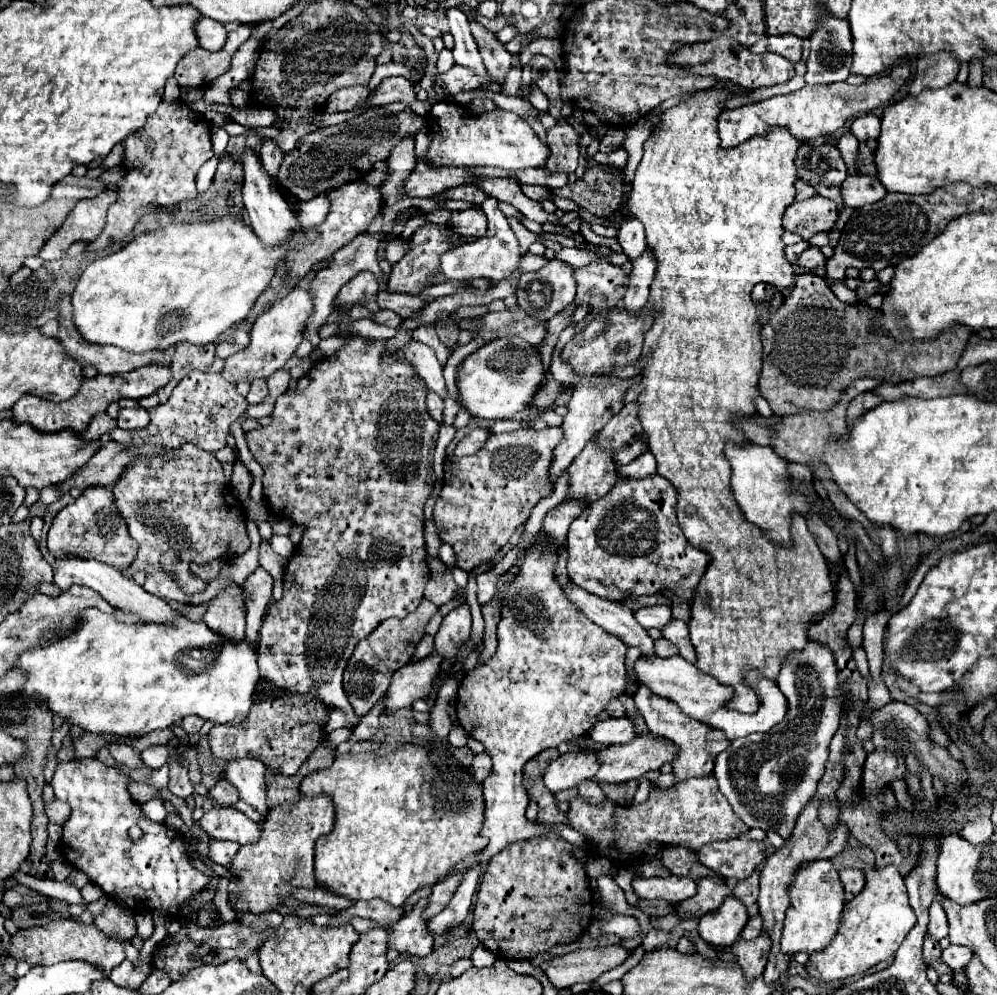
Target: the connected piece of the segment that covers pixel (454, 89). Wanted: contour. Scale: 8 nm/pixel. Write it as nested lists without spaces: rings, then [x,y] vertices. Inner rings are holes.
[[[461,65],[451,67],[447,73],[437,75],[433,81],[433,85],[443,87],[449,95],[477,89],[479,83],[481,83],[481,79],[477,79],[477,75],[473,75],[473,71],[465,71],[465,67],[461,67]]]

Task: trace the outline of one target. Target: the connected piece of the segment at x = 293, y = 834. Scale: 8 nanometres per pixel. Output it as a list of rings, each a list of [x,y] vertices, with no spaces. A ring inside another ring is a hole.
[[[303,795],[297,803],[283,803],[279,807],[273,807],[267,815],[267,819],[261,825],[261,837],[257,843],[247,843],[241,847],[241,851],[231,861],[231,871],[241,879],[241,885],[229,885],[229,895],[237,895],[237,901],[233,905],[235,913],[241,915],[241,911],[251,911],[255,915],[271,911],[275,905],[281,905],[281,899],[289,897],[297,887],[315,887],[315,873],[313,873],[313,855],[315,855],[315,841],[329,833],[333,829],[335,821],[335,809],[333,799],[329,795]]]

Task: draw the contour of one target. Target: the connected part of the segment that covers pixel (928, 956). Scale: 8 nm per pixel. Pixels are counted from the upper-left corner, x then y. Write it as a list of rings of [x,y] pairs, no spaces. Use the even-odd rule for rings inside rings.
[[[925,937],[925,943],[923,943],[923,957],[925,957],[925,963],[931,965],[937,973],[953,975],[953,971],[941,961],[941,947],[937,943],[933,943],[929,937]]]

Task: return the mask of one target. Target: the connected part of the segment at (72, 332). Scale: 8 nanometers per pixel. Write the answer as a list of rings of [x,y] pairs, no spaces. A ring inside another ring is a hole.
[[[63,297],[61,305],[59,305],[59,333],[57,333],[57,339],[63,343],[67,355],[75,357],[81,365],[95,365],[99,373],[103,375],[117,375],[117,373],[127,373],[127,371],[135,371],[139,367],[145,367],[145,365],[151,365],[151,363],[161,363],[165,367],[171,365],[171,357],[173,357],[173,349],[153,349],[153,351],[147,351],[147,353],[125,353],[113,345],[95,345],[95,343],[89,343],[85,341],[77,329],[73,329],[73,307],[71,307],[71,301],[67,297]]]

